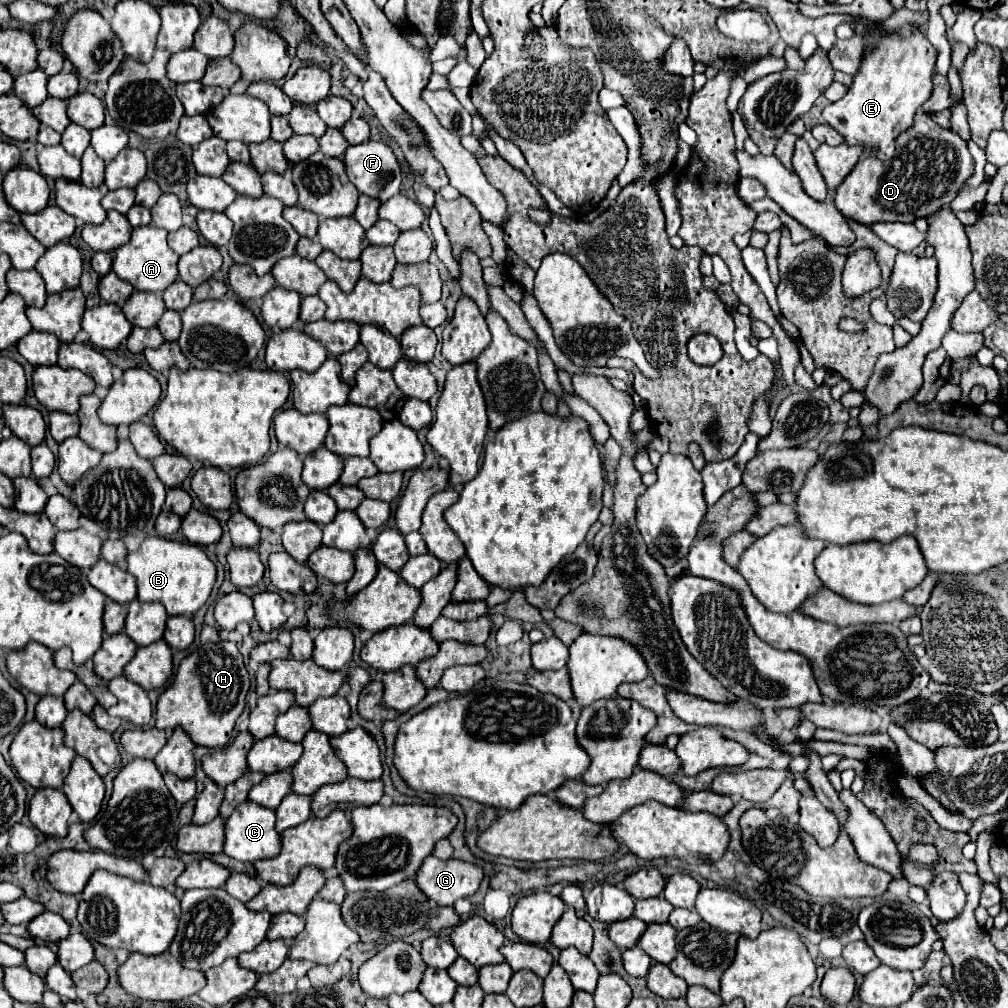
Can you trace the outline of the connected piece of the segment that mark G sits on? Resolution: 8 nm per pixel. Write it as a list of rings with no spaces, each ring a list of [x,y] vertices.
[[[430,854],[416,874],[416,882],[422,892],[442,904],[452,906],[458,898],[472,896],[484,878],[484,870],[478,864],[458,858],[440,860]]]

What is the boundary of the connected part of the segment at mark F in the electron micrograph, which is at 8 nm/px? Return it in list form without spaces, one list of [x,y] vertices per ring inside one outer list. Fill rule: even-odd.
[[[366,140],[348,146],[344,164],[350,182],[360,194],[386,202],[400,192],[400,164],[388,144]]]

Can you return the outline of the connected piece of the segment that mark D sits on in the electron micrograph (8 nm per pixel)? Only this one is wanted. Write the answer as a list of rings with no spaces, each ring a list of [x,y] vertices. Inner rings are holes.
[[[916,112],[914,124],[898,136],[894,156],[884,162],[874,152],[862,156],[838,186],[834,202],[846,218],[860,224],[914,222],[918,218],[930,218],[938,208],[948,206],[972,174],[974,158],[966,142],[954,130],[938,126],[928,114]]]

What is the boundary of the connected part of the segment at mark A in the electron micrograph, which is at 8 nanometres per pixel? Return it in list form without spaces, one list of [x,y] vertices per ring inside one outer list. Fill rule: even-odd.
[[[140,226],[132,230],[132,238],[128,244],[120,246],[114,250],[114,262],[112,270],[126,280],[128,284],[134,286],[134,290],[144,290],[144,292],[164,292],[176,278],[178,278],[178,254],[166,244],[168,232],[158,228],[158,226]]]

